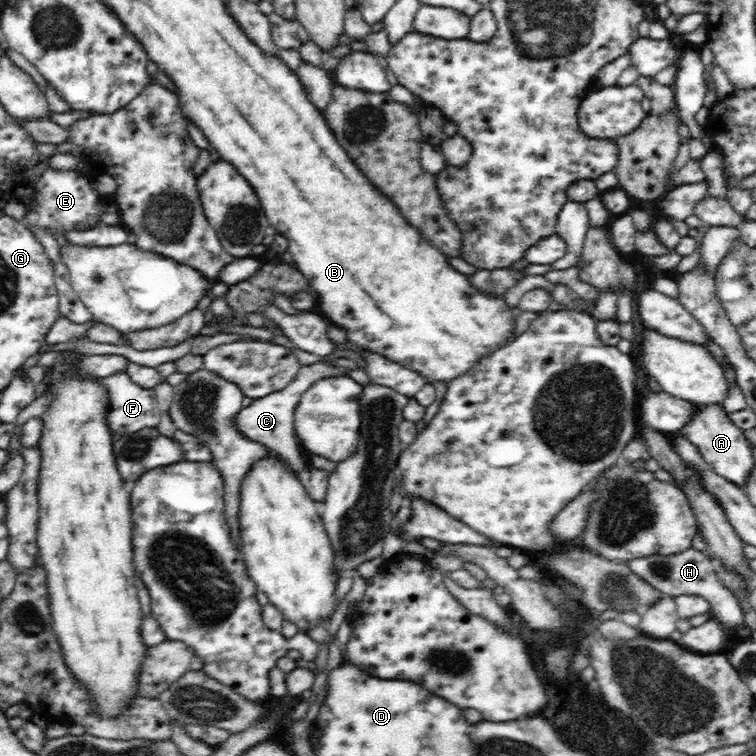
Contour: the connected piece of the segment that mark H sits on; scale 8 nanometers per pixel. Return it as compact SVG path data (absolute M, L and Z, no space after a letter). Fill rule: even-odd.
M690 546L688 550L682 550L676 554L666 554L666 556L650 554L650 556L632 558L625 564L630 567L632 573L638 575L661 593L674 597L691 594L705 598L710 603L711 616L717 619L727 629L728 633L734 633L737 628L742 628L747 617L736 594L728 587L724 587L724 583L718 579L713 561L706 554Z

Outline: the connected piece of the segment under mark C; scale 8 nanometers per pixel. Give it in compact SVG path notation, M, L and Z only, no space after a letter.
M323 360L312 366L302 366L298 372L295 380L290 382L283 390L268 394L263 398L254 399L253 403L247 407L242 408L241 412L236 416L236 423L238 431L244 437L262 443L272 453L276 453L284 458L284 462L288 463L290 469L297 474L306 476L309 465L304 462L302 457L302 448L300 442L296 440L294 429L294 412L301 395L318 380L324 378L332 378L334 376L346 376L344 369L338 366L331 365L330 360Z

